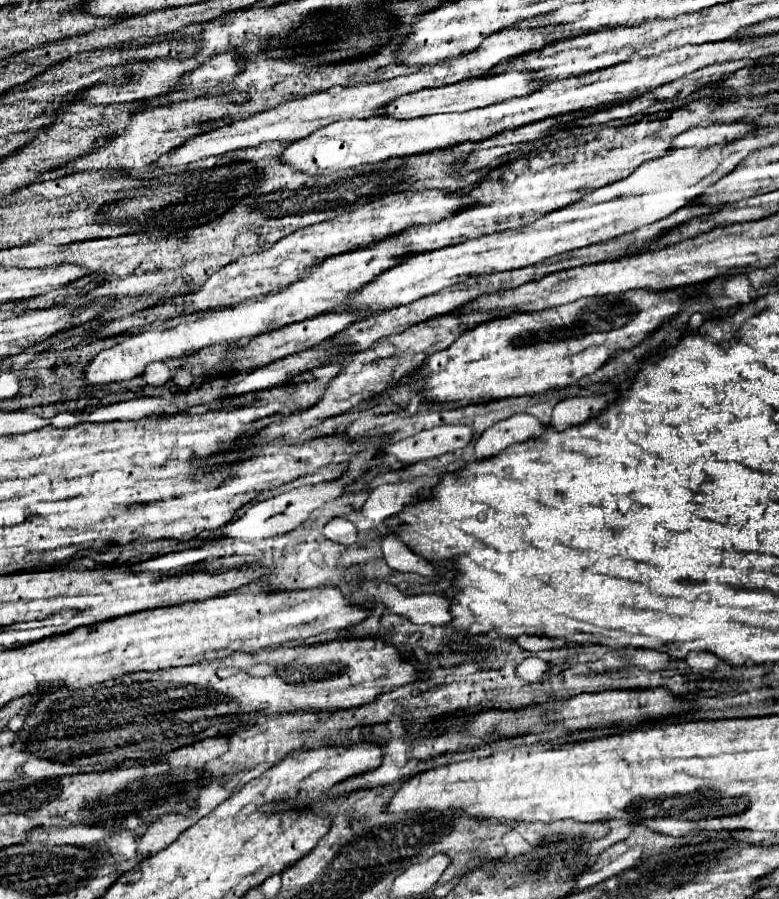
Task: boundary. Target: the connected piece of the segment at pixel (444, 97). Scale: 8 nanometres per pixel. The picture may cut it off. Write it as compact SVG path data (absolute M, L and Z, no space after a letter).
M510 71L510 73L490 75L490 77L476 77L476 79L468 79L468 81L458 81L456 85L444 85L444 87L436 87L436 89L420 89L416 93L408 93L404 97L398 97L380 115L382 117L384 115L398 117L398 119L414 119L414 117L426 117L426 115L434 115L434 113L468 111L468 109L476 109L476 107L494 105L494 103L506 101L506 99L522 97L522 95L528 95L534 91L538 91L538 79L532 73Z

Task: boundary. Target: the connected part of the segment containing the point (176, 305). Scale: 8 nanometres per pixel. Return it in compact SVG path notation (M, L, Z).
M438 189L420 191L420 193L414 193L410 197L384 195L382 199L374 199L374 201L368 201L368 203L364 203L364 205L352 209L352 211L340 213L338 217L334 217L330 221L298 229L298 231L294 231L288 237L276 241L274 245L270 245L268 249L264 249L260 253L238 257L236 261L232 261L226 267L218 269L198 291L178 293L178 295L172 295L166 301L160 301L154 307L136 311L134 315L102 323L94 331L94 335L96 337L118 337L118 335L126 335L130 331L140 333L142 329L146 329L148 325L152 325L154 321L164 319L164 317L174 317L174 315L182 315L182 313L186 315L186 313L194 313L194 311L202 311L202 309L214 309L214 307L228 307L228 305L240 303L244 299L260 297L264 293L270 293L272 289L280 289L280 287L296 281L300 277L300 273L304 271L304 267L320 263L330 255L346 253L346 251L352 251L356 247L366 247L372 241L378 241L378 239L384 239L388 235L400 233L400 231L404 231L412 225L432 223L432 221L436 221L436 217L448 217L448 215L460 211L462 207L470 206L476 202L477 200L473 198L464 200L462 196L450 197L446 191L438 191Z

